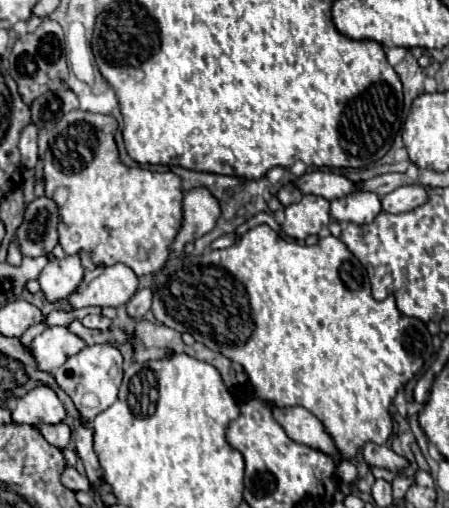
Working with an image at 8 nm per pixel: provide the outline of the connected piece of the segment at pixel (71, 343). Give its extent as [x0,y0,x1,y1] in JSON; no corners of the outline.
[31,327,85,373]

